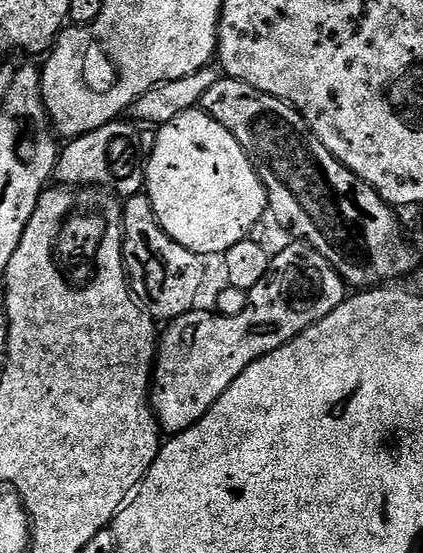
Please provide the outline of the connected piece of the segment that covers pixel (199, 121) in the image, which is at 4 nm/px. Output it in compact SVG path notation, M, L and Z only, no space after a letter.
M200 110L184 112L179 114L179 118L171 118L171 122L160 125L157 128L157 145L153 152L148 153L147 163L145 164L145 186L144 195L148 196L155 216L159 222L159 226L163 226L163 230L171 238L175 238L175 242L179 242L179 246L187 246L187 250L191 250L196 256L202 258L210 258L209 256L220 257L227 250L231 250L231 246L235 246L239 241L246 239L250 235L249 232L264 216L267 216L269 207L269 195L263 186L263 182L259 178L259 174L255 170L255 166L247 158L247 154L243 150L243 146L239 146L239 142L235 138L235 134L228 132L214 116L209 116Z

